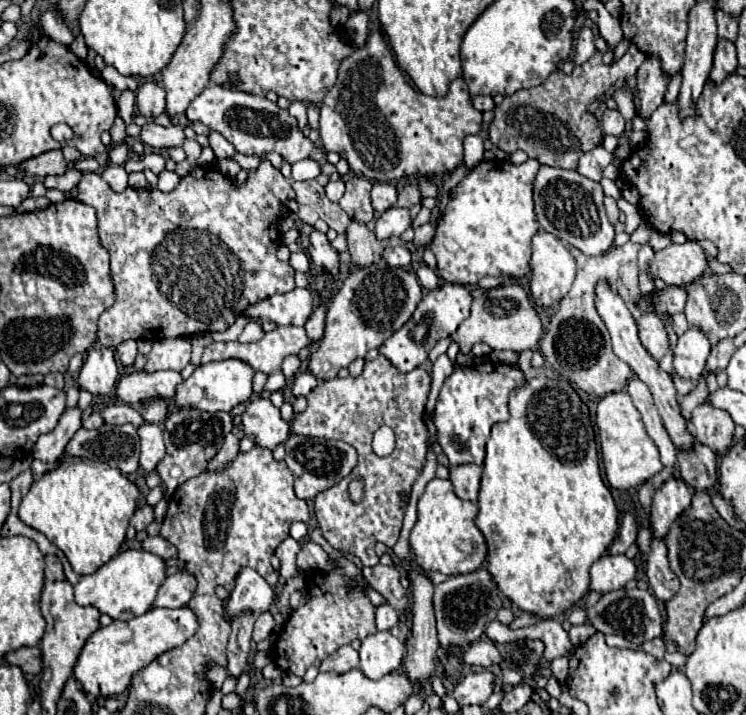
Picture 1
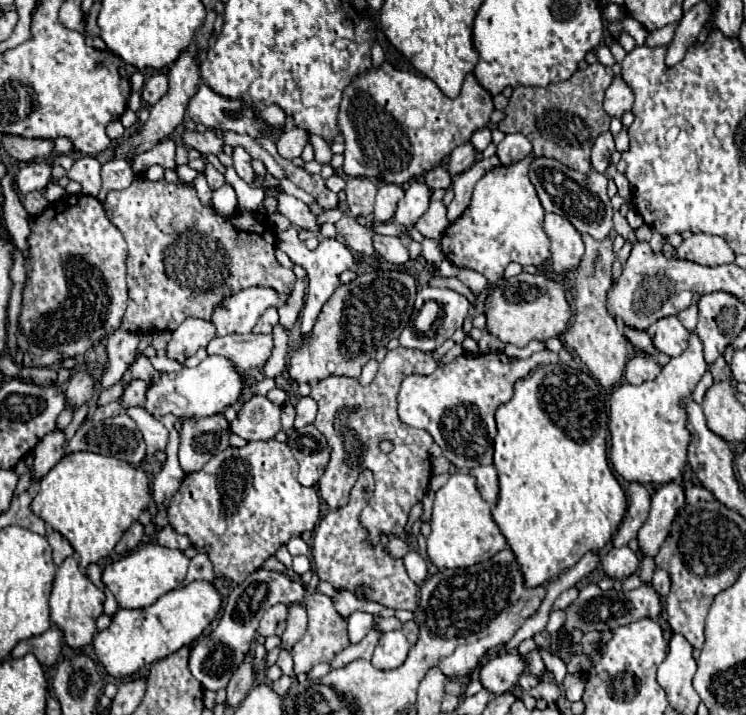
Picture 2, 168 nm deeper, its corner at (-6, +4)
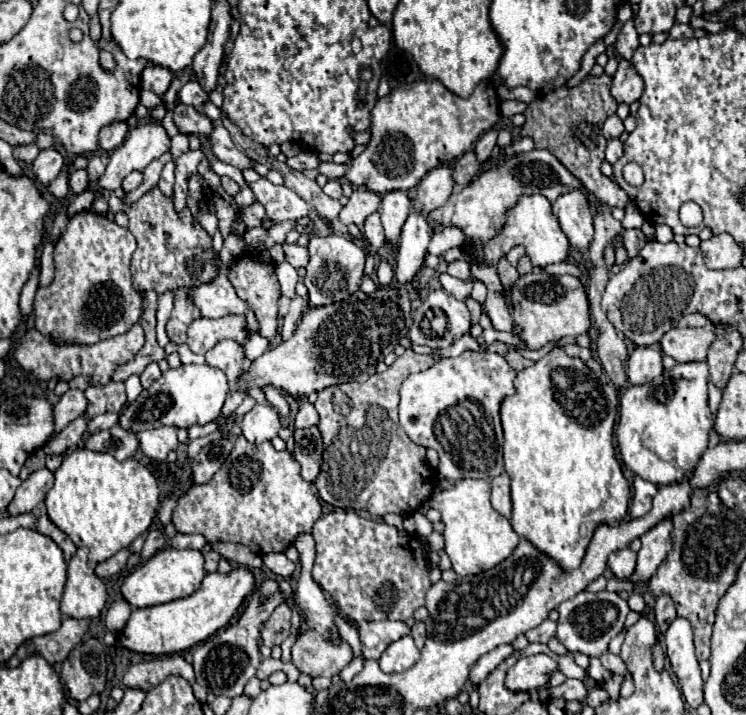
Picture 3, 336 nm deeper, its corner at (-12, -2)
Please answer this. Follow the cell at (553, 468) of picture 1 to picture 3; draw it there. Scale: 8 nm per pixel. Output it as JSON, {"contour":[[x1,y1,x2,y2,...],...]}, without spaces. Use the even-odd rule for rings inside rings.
{"contour":[[554,348,530,368,518,372,514,388,516,394,508,396,500,408,504,434,502,454,506,472,512,480,510,524,518,536,526,538,564,572,572,572,580,566,594,530,600,524,612,526,628,514,631,485,620,470,612,446,618,398,616,394,612,396,608,384,600,382,582,360,566,356,562,348]]}

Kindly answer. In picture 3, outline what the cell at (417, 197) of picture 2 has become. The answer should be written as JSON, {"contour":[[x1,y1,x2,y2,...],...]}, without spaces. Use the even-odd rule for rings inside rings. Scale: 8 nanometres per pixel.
{"contour":[[440,166,428,172,424,180,416,186,416,196,414,196,414,210,422,216,428,216,432,210,440,208,446,204,446,200,452,194,452,168]]}

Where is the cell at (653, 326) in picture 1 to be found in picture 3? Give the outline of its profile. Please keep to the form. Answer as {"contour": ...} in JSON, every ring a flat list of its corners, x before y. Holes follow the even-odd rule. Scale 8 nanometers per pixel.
{"contour":[[670,328,660,338,660,350,666,356,672,356,676,362,694,362,706,360,706,352,714,340,714,330,706,328]]}

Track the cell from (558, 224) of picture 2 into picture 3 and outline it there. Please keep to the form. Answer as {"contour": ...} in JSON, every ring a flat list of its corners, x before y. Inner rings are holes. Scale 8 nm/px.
{"contour":[[570,192,568,196,560,196,552,204,552,212,562,228,562,232,568,236,570,246,574,246,578,252,586,252,592,244,592,210,588,208,588,200,582,192]]}

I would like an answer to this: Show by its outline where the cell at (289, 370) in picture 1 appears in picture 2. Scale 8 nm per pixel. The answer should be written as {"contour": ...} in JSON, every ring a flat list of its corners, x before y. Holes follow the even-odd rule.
{"contour":[[288,228,288,230,278,234,278,248,282,248,290,256,290,260,294,264,302,266,308,274,308,292,306,292,306,300,304,300,304,310,302,310,302,334,306,334,306,332,312,330,312,326,316,322,316,316,320,314,322,304,340,286,340,274,354,266,354,256,344,242,338,242,338,238,324,238,320,240,316,250,308,250,304,246,304,242,298,240,298,230,296,228]]}

